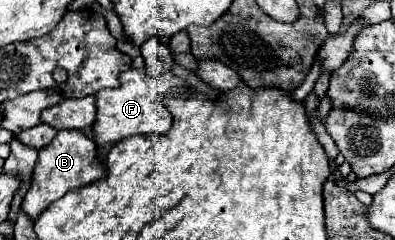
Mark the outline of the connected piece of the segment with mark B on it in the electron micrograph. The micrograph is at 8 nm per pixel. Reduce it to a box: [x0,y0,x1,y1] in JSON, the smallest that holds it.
[22,130,106,220]

